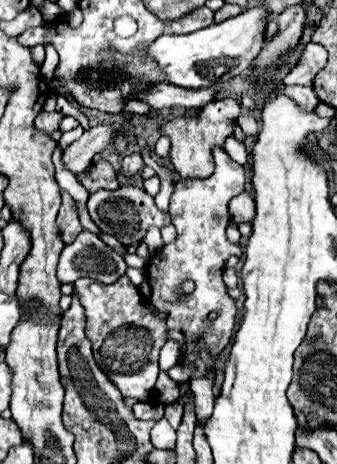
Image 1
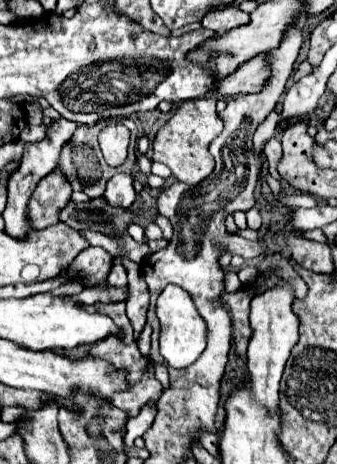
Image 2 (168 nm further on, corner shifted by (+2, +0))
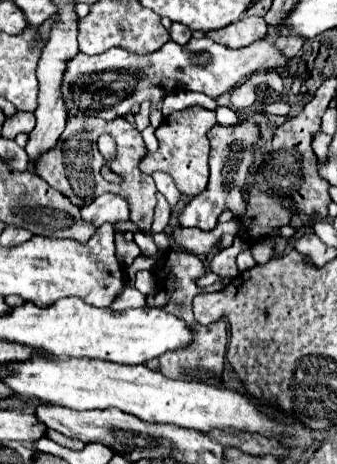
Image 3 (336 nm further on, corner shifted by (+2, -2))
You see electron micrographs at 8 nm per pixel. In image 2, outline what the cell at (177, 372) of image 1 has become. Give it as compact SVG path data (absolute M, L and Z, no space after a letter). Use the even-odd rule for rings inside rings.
M153 403L144 405L136 417L130 417L126 424L124 443L129 448L135 448L134 441L151 427L158 412L157 406Z

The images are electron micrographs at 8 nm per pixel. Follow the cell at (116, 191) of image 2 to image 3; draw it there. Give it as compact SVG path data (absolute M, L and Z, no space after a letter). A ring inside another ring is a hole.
M104 193L104 195L96 197L90 205L82 207L80 215L84 221L92 223L94 227L100 227L102 223L128 221L128 201L118 195Z

